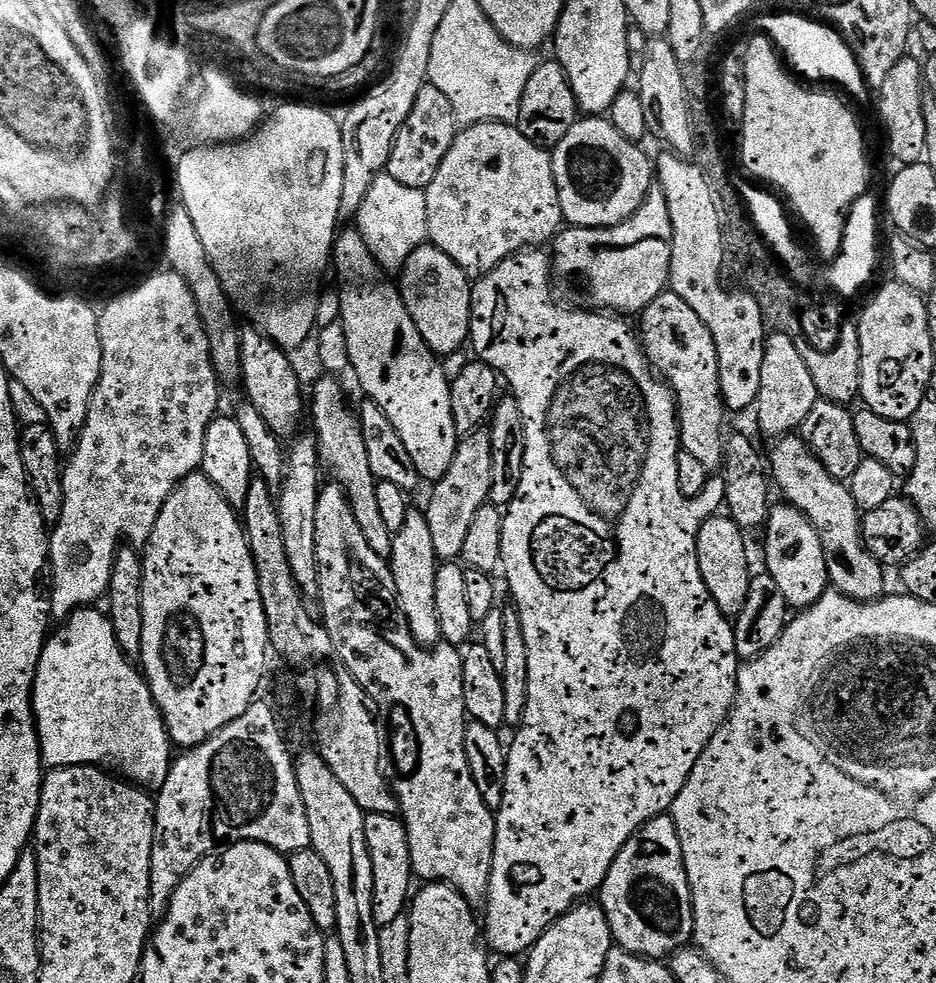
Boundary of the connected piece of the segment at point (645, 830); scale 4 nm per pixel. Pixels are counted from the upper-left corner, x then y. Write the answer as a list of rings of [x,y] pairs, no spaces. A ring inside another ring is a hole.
[[[665,814],[646,822],[622,846],[618,858],[610,866],[604,884],[598,893],[598,903],[610,922],[612,938],[617,948],[633,952],[646,960],[663,961],[670,958],[679,948],[687,948],[694,940],[694,906],[692,891],[682,858],[682,842],[678,842],[678,830],[671,815]]]

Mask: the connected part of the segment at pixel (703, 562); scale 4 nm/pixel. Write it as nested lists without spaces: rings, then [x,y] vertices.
[[[727,514],[712,516],[696,529],[698,570],[702,570],[702,582],[710,590],[710,598],[718,602],[718,610],[734,618],[745,605],[746,590],[750,588],[754,572],[748,569],[748,544],[744,541],[745,529],[739,528]]]

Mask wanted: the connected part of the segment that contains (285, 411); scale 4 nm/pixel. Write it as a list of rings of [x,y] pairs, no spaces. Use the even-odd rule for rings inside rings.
[[[248,326],[241,331],[240,380],[244,384],[243,395],[256,407],[258,414],[262,414],[262,422],[266,422],[273,434],[281,438],[295,437],[300,419],[306,416],[306,396],[300,393],[300,376],[288,356],[291,355],[285,349],[279,348],[269,336],[255,327]]]

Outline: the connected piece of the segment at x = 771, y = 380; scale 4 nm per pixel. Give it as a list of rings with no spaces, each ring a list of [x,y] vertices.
[[[772,332],[764,342],[762,386],[758,389],[758,398],[754,405],[761,434],[779,438],[795,433],[802,422],[806,422],[806,414],[810,414],[814,402],[819,399],[814,377],[811,376],[806,361],[802,359],[802,354],[798,354],[796,340],[781,332]]]

